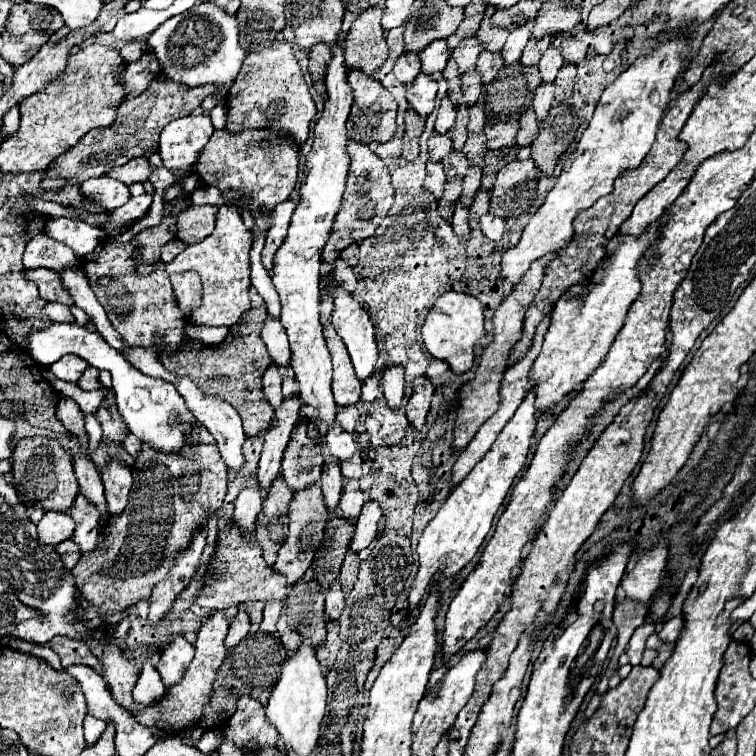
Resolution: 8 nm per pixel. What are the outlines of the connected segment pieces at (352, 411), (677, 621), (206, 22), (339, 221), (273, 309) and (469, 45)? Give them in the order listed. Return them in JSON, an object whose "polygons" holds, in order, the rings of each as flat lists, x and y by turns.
{"polygons":[[[357,405,355,407,341,407,337,411,337,421,345,427,345,431,355,433,355,425,359,421,359,409,357,409]],[[679,615,679,617,675,617,675,619,665,621,663,627,661,627,661,631,659,631,657,635,659,635,659,639,661,639,663,643,675,643,677,637,679,637,679,633,681,633,681,629,683,629,683,617]],[[201,1,189,11,161,23,161,27,155,29,147,39,147,45,157,55,161,71,171,81,179,81,189,87,211,83,223,93,229,91,243,65,243,59,247,57,247,49,239,45,237,17,229,15,213,1]],[[349,141,347,153,351,157,351,167,349,167,349,177,347,177,347,187,343,193,343,205,335,217,331,237,323,251,323,263,325,263,325,267,321,269,323,287,333,281,333,277,329,275,333,275,335,271,335,259,339,257,339,253,347,249,351,243,371,237,393,205,393,185,391,185,391,175,389,175,387,165,367,145,359,141]],[[265,233,259,239,253,241,253,249,251,249,251,283,257,289,257,293,263,297,269,315,279,317,279,295,277,295,275,287,273,287,269,271,261,263,263,243,265,243]],[[473,35,473,37,467,37,463,39,455,51,453,51,453,59,459,67,459,73,467,73,471,69,475,69,475,63,477,63,477,57,481,53,481,45,479,45,479,39]]]}

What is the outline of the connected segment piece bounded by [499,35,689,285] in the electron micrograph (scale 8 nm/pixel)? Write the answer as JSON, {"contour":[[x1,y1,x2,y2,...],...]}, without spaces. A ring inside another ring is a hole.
{"contour":[[683,35,665,41,647,55,639,57,625,73,621,73,603,91,595,115,589,127,585,129,581,141,577,143,577,149,563,163,563,171,555,187,549,191,545,203,535,211,535,215,523,229,519,243,507,249,505,255,501,257,499,275,505,281,517,285,535,259,565,249,575,235,573,231,575,215,581,209,591,207,599,197,609,195,613,191,615,179,623,171,641,165,641,161,645,159,655,141,659,121,667,109,667,99,671,95,677,75,683,69,687,53,689,53,689,41]]}

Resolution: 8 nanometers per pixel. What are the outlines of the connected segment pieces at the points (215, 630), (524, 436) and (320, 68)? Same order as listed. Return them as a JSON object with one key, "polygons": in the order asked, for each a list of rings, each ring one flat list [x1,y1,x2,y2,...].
{"polygons":[[[213,611,197,631,197,641,195,641,197,653,191,661,189,669,185,671,181,683,167,689,167,693,155,705,147,707,143,713,133,713,133,717,139,723,143,723,145,727,157,727,159,731,169,733,169,735,177,735,177,733,181,733,181,729,191,727,189,723,197,723,203,713,203,707,209,703,215,673,227,655,227,649,225,649,227,631,229,631,229,619,225,617,225,611]],[[527,393,519,409,515,411,513,419,505,425,505,429,499,433,497,441,493,443,491,451,473,467,473,471,465,477,465,481,451,491,435,519,425,527,419,545,417,545,417,555,419,555,419,573,413,581,413,587,409,591,409,605,407,611,413,611,421,597,427,593,427,587,435,581,435,575,441,573,445,577,457,575,477,553,481,547,485,535,491,529,493,517,503,505,503,499,515,479,515,475,521,471,527,453,529,453,529,443,535,431,537,423,537,411,533,407,535,395]],[[315,43,315,47,309,49,309,73,313,79,313,87,321,95,325,95,325,71,327,71,329,59,331,59,329,43]]]}

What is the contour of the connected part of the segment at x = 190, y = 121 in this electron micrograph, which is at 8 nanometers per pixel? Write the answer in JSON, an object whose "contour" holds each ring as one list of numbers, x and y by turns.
{"contour":[[207,113,203,115,187,115,171,121,161,131,159,155,167,169,177,169,191,173,195,171,197,157,209,137,213,135,213,123]]}

